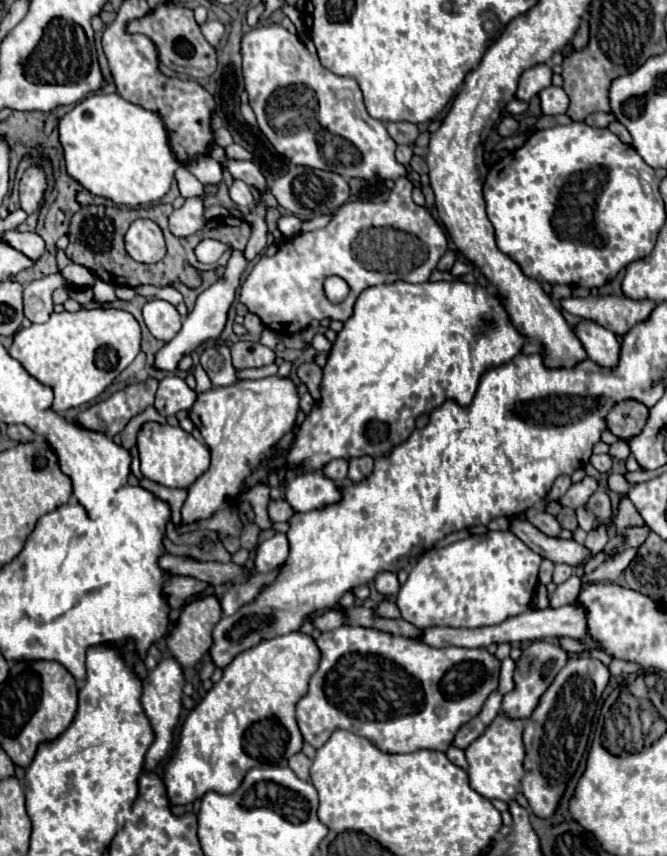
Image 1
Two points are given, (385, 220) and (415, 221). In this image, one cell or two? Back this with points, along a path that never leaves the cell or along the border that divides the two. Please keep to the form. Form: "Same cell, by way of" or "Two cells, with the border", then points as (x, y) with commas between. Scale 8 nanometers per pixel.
Same cell, by way of (400, 215)

